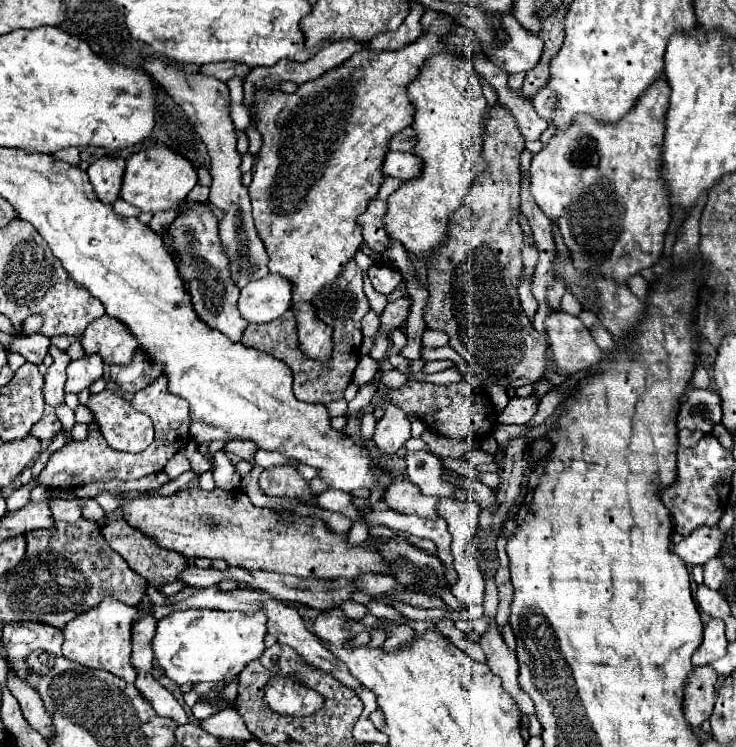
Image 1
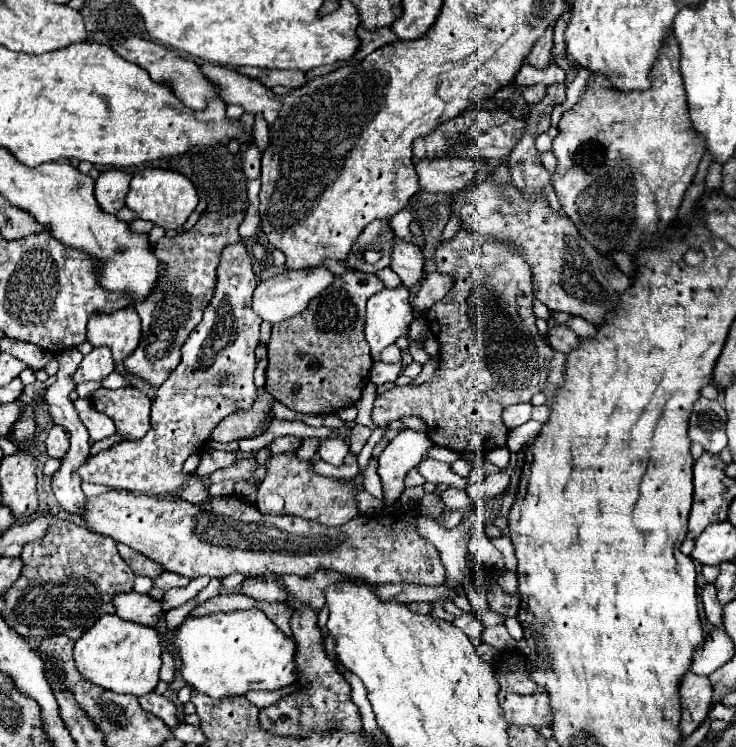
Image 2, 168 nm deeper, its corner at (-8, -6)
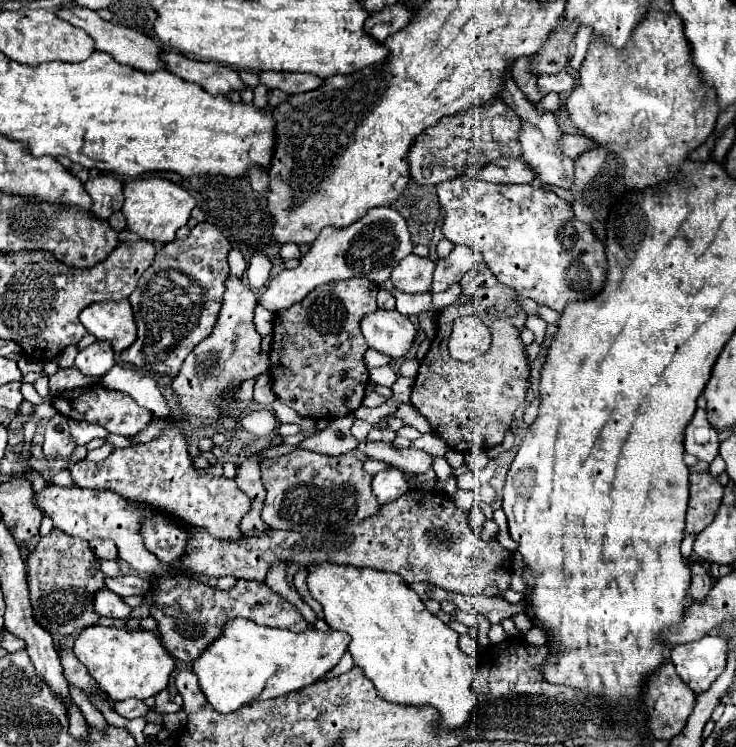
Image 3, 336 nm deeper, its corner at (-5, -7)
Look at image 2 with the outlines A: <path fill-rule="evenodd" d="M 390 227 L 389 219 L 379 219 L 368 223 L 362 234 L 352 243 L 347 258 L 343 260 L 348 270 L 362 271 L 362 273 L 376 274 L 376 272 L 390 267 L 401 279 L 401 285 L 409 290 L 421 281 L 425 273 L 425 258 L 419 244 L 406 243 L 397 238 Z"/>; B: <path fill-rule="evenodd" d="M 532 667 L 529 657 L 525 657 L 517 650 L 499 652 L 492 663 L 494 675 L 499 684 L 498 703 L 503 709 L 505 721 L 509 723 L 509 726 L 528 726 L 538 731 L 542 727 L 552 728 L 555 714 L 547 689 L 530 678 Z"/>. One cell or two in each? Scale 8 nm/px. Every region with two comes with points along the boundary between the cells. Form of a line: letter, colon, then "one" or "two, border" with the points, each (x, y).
A: two, border (396, 237), (392, 243), (390, 266)
B: one

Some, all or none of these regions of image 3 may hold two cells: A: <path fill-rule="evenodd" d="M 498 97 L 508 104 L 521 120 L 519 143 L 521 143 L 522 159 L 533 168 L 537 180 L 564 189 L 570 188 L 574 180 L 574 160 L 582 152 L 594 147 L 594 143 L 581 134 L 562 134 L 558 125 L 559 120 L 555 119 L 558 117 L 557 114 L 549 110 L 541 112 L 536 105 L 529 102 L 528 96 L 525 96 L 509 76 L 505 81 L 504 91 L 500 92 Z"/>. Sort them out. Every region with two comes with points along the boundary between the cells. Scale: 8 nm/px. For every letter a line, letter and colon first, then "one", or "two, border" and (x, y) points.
A: two, border (562, 134), (557, 140), (557, 148), (573, 160)

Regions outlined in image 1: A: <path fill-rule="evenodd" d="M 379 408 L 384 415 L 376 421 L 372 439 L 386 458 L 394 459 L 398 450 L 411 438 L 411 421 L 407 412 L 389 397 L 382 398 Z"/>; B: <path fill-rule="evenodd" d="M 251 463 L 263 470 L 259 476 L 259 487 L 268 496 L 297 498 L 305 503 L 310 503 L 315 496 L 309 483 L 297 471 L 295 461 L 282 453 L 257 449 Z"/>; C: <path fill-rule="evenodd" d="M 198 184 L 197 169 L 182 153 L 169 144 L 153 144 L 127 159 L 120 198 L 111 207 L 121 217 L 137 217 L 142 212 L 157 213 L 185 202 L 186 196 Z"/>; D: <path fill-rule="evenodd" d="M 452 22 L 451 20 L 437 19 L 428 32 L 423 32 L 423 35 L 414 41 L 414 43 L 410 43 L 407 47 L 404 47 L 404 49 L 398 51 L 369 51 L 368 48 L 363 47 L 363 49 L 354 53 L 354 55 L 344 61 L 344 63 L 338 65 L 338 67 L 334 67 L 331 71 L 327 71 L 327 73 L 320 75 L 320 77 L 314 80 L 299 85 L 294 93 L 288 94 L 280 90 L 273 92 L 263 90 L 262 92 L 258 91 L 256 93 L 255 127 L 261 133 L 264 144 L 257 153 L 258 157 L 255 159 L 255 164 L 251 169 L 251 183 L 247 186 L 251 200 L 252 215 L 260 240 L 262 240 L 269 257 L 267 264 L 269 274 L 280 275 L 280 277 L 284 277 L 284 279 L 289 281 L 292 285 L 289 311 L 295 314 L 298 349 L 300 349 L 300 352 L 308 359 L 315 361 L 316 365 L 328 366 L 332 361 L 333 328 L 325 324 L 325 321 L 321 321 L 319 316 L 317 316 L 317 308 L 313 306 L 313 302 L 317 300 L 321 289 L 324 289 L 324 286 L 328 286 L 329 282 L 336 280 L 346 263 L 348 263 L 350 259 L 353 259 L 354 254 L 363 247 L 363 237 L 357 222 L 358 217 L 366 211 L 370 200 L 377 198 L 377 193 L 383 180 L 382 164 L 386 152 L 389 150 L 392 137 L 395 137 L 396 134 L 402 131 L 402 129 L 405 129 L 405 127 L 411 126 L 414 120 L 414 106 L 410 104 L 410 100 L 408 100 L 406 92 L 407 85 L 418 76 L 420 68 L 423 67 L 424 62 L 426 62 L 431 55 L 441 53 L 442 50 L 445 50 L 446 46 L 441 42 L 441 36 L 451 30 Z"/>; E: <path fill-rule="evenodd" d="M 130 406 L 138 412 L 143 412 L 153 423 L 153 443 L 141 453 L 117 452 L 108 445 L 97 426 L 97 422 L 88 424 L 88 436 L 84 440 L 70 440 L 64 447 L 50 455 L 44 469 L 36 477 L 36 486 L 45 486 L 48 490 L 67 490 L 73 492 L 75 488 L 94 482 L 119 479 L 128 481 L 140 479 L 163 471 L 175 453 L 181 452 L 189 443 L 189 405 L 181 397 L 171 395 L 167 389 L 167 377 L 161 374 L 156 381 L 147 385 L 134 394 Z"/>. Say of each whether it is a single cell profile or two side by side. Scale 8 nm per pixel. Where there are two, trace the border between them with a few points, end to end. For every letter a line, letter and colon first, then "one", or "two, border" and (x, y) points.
A: one
B: two, border (295, 466), (282, 463), (262, 469)
C: two, border (120, 198), (132, 204), (143, 211)
D: one
E: one

